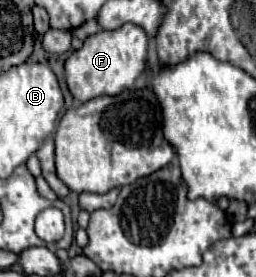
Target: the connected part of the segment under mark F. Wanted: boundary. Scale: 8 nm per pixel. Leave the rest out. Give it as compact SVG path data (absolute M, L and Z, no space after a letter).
M122 25L114 31L98 31L84 41L84 47L74 51L66 61L66 81L70 93L80 101L90 101L100 95L118 95L122 89L136 89L138 79L146 71L148 35L138 25Z

